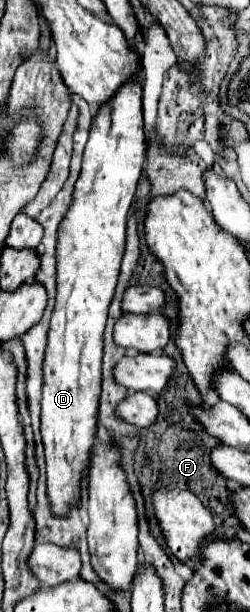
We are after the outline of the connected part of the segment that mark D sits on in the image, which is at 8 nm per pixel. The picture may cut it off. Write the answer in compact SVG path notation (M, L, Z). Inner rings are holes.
M137 77L125 83L109 105L99 109L71 205L61 221L61 235L57 235L57 303L47 331L41 401L47 493L53 515L69 511L89 465L101 395L103 331L123 259L127 213L145 163L145 139L141 79Z

